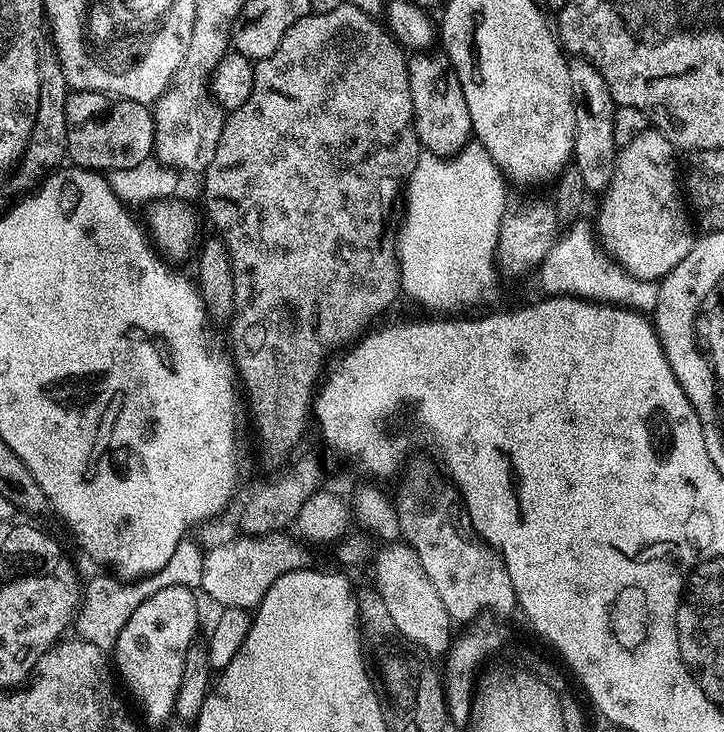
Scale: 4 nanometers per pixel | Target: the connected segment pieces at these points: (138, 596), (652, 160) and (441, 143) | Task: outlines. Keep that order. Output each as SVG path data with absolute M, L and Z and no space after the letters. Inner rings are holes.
M185 538L178 542L178 546L174 546L172 563L155 572L153 576L141 576L138 580L127 581L112 574L104 574L108 576L96 576L89 584L87 581L82 594L84 607L79 609L74 622L75 631L80 631L77 632L79 639L105 650L115 649L118 634L122 634L122 626L130 622L130 614L134 614L134 610L138 610L138 606L142 606L146 598L158 594L158 590L166 586L186 586L193 590L201 587L204 554L203 547L199 548L192 538Z
M658 130L638 134L634 142L623 145L616 158L612 180L602 193L604 201L600 204L600 213L594 219L594 231L605 252L627 272L643 280L663 280L670 270L674 270L674 266L678 266L678 262L682 262L682 258L686 258L686 254L690 254L694 243L693 225L685 201L681 193L680 196L676 193L676 155L677 149Z
M420 50L407 57L416 136L424 152L432 152L436 156L454 156L473 139L470 110L466 106L466 94L462 94L462 82L458 82L458 74L451 60L439 51L432 51Z

